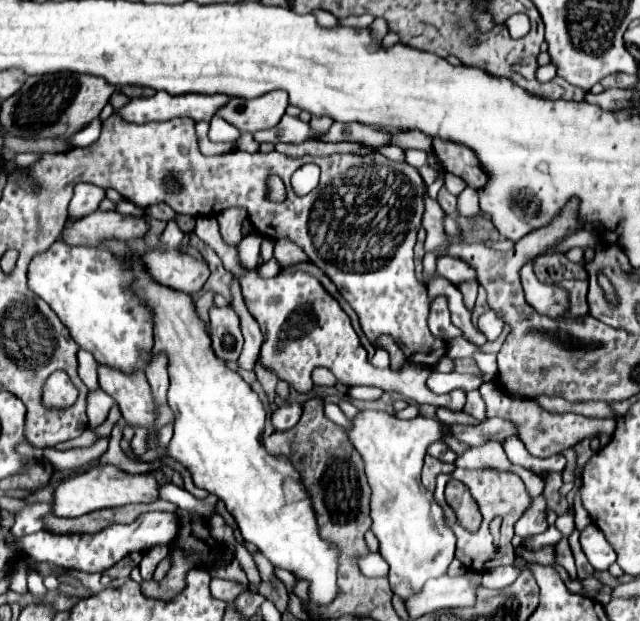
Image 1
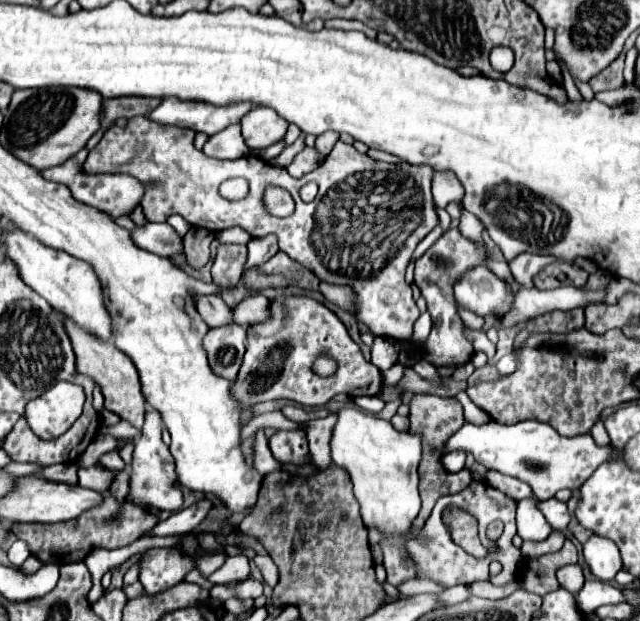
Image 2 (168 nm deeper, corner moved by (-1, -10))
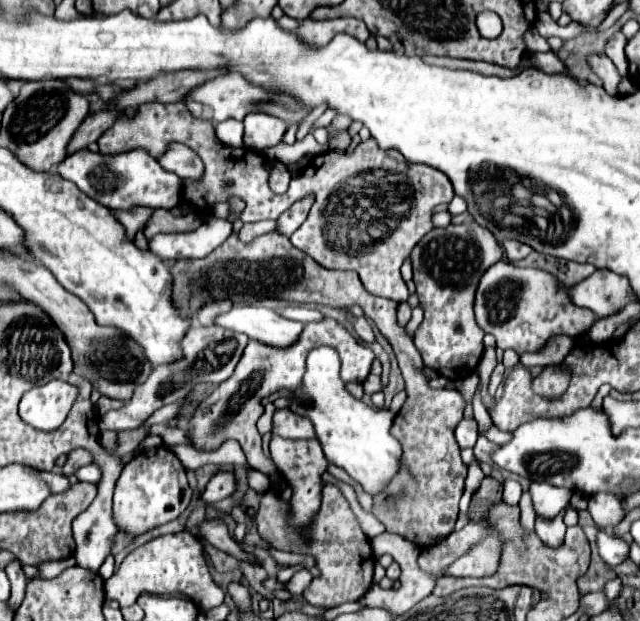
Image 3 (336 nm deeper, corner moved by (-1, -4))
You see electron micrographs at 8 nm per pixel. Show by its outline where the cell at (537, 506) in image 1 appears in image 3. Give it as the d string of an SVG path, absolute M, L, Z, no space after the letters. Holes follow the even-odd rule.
M531 483L529 491L533 497L537 515L541 515L545 519L555 517L561 509L569 507L569 499L573 495L573 491L569 491L565 487L555 487L549 483Z

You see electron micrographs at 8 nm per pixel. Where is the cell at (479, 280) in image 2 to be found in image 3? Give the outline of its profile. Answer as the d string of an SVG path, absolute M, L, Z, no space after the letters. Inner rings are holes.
M509 261L495 263L481 277L475 299L475 317L479 327L497 339L499 349L513 349L519 355L525 351L541 351L553 335L585 335L597 321L589 309L573 305L567 289L555 275L537 267L517 267Z

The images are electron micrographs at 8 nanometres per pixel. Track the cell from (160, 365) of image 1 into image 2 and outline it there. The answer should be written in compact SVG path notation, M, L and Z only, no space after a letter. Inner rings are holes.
M151 409L145 413L145 425L141 429L141 437L135 441L135 451L133 451L133 471L131 471L131 489L129 495L133 499L135 505L147 503L147 505L155 505L159 509L167 509L167 511L175 511L181 507L183 503L183 495L181 489L177 487L177 479L175 479L175 463L171 457L169 447L161 441L161 431L163 431L163 419L161 413Z

